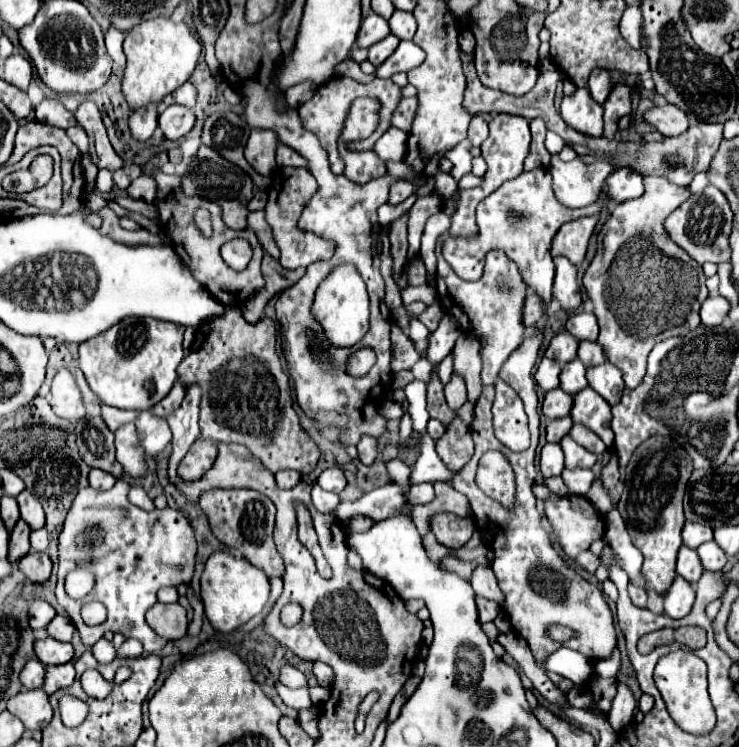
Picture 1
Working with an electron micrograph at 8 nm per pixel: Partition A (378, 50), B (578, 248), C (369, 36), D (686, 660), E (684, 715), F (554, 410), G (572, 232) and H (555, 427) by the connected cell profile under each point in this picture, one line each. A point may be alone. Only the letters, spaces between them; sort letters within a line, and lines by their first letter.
A
B G
C
D E
F
H

